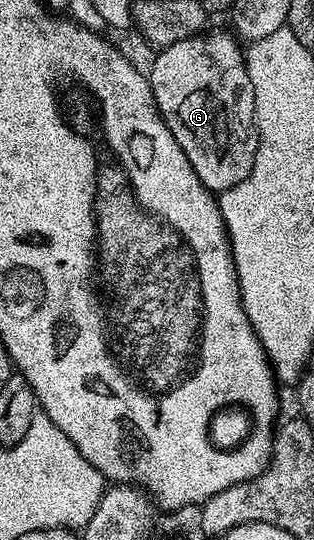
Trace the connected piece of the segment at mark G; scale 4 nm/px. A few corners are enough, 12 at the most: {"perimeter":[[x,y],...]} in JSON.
{"perimeter":[[234,33],[158,51],[151,97],[201,184],[241,184],[259,147]]}

